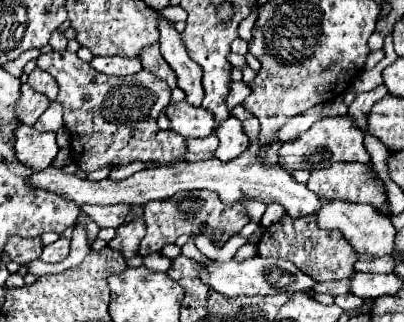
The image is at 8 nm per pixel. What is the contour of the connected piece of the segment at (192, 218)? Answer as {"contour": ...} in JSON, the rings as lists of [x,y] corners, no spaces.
{"contour":[[[192,190],[192,192],[180,192],[172,198],[166,200],[154,200],[144,204],[144,222],[146,222],[146,236],[140,242],[140,256],[148,256],[152,252],[160,252],[162,246],[166,244],[174,244],[174,240],[182,234],[190,234],[194,230],[198,230],[200,224],[204,224],[206,228],[220,228],[224,230],[224,238],[220,240],[218,246],[222,246],[222,242],[226,242],[226,238],[230,238],[232,234],[238,234],[248,222],[248,210],[244,204],[232,204],[226,206],[220,202],[220,198],[208,190]]]}

